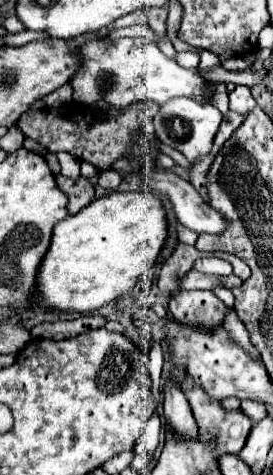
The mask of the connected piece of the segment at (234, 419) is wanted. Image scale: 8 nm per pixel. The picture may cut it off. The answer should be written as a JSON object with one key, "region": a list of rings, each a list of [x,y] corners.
{"region":[[[184,377],[182,391],[192,407],[202,431],[218,435],[218,453],[240,453],[250,433],[252,421],[240,409],[226,411],[222,403],[198,389],[192,377]]]}

